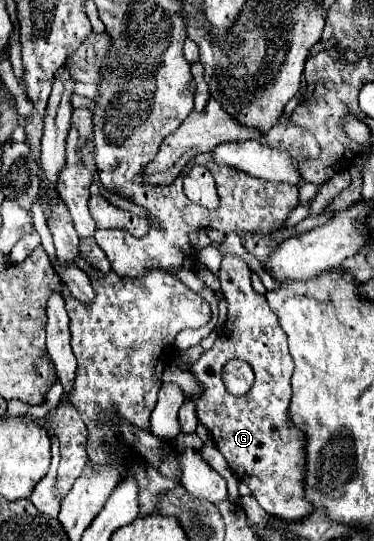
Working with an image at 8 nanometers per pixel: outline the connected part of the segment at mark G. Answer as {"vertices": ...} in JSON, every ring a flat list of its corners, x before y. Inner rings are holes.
{"vertices":[[226,256,220,266,220,284,228,302,228,320,224,324,226,340,216,340,200,360,190,368,202,392,192,396,196,402,198,422,210,430,216,448,228,460,230,468,244,482,252,496,268,514,300,520,314,508,304,500,304,436,294,432,288,420,288,406,292,398,290,378,294,370,288,352,288,340,280,328,278,316,270,310,266,296,254,292,250,284,250,268,236,256],[232,358,244,360,252,366,256,382,246,396,232,396,220,376,220,368]]}

